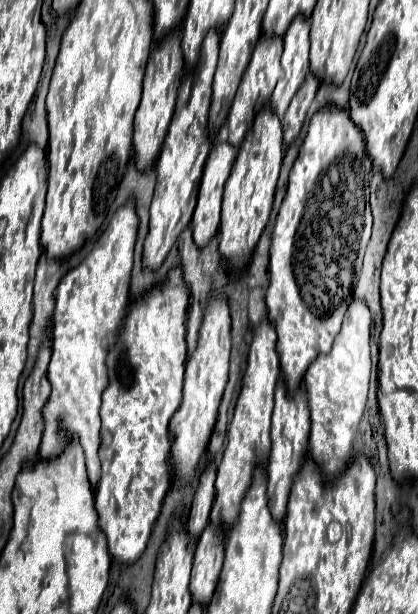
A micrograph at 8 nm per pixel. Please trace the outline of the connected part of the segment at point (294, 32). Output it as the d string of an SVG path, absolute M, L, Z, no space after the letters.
M297 16L285 34L285 50L281 58L283 76L277 82L271 98L271 106L279 118L283 118L291 98L309 72L309 28L311 22L303 16Z

